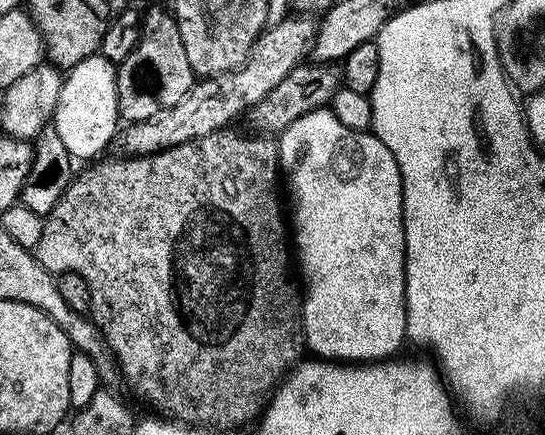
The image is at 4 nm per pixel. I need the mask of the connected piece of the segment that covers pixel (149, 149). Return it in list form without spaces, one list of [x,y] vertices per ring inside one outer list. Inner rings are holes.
[[[294,17],[298,19],[282,19],[279,23],[271,22],[258,36],[250,57],[235,71],[229,71],[217,77],[202,77],[177,105],[172,109],[164,109],[164,113],[156,113],[148,121],[126,123],[117,132],[116,143],[122,146],[121,154],[154,155],[157,151],[167,151],[176,145],[184,145],[193,139],[208,137],[212,133],[229,128],[237,115],[249,112],[257,103],[264,101],[292,69],[303,66],[304,60],[311,54],[314,46],[316,23],[310,17]]]

